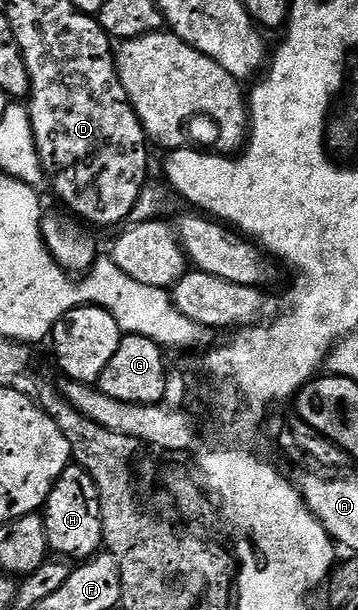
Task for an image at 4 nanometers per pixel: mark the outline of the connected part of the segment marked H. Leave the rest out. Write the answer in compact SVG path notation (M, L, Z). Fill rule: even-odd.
M75 462L58 478L50 490L42 509L48 547L57 557L72 562L84 562L101 551L104 543L102 518L100 517L100 491L94 486L94 478Z

